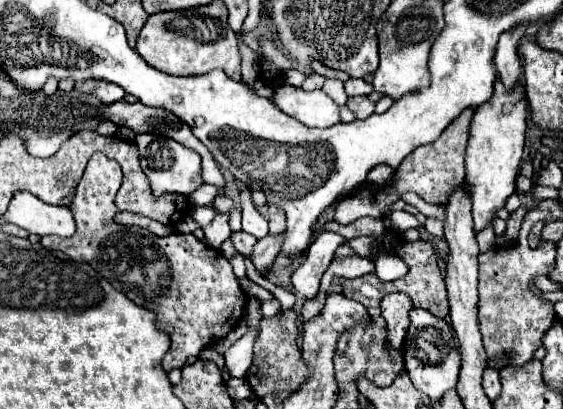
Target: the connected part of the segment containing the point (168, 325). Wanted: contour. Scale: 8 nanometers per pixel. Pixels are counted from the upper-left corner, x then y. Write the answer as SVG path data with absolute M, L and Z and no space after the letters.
M94 153L86 165L86 171L76 187L74 199L70 203L72 217L76 221L76 233L72 237L58 237L58 235L44 235L42 245L46 249L58 249L72 259L90 263L104 279L108 279L114 289L122 291L128 299L132 299L138 305L146 305L146 301L160 297L160 309L156 309L160 327L170 333L172 347L166 353L162 367L166 371L174 367L182 367L188 357L196 357L202 347L208 347L210 343L216 343L224 339L244 317L246 307L246 293L240 287L236 275L232 273L230 261L216 249L204 245L200 239L196 239L192 233L172 233L168 237L156 237L150 231L142 227L124 227L114 221L118 207L114 205L116 191L122 183L122 171L114 159L108 159L104 153Z

